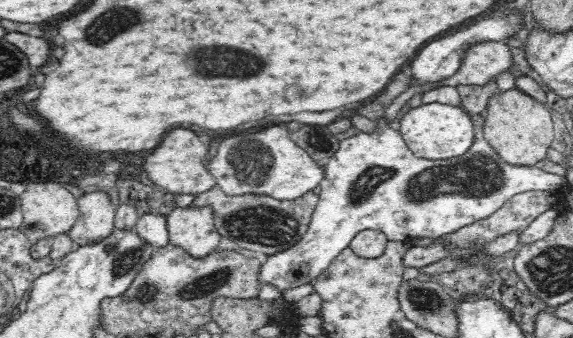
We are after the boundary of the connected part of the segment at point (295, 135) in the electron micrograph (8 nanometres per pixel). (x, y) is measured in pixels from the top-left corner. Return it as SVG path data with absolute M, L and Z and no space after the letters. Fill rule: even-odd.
M327 125L302 126L298 132L289 133L289 137L322 166L339 147L338 138Z

